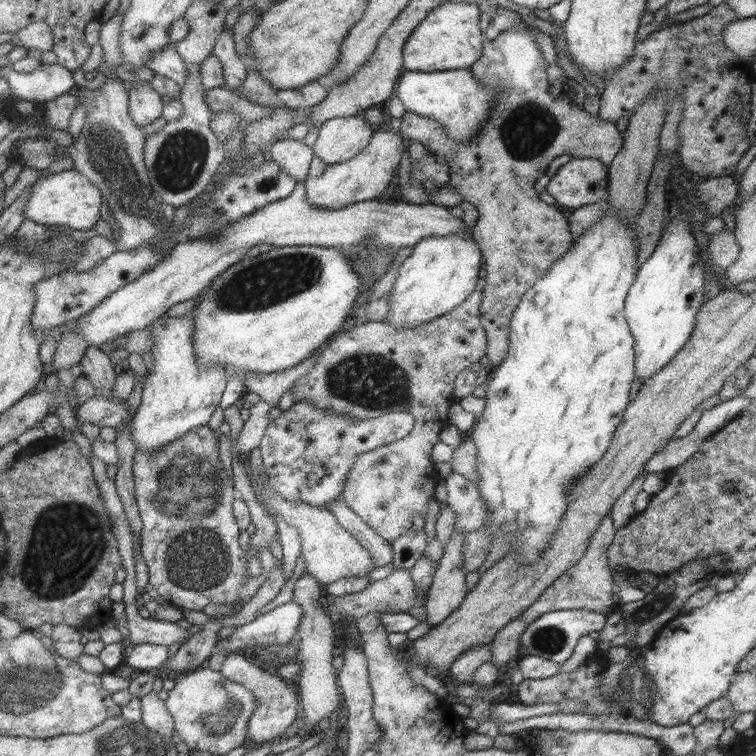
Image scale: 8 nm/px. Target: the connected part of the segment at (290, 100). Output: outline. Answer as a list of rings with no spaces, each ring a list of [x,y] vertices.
[[[313,80],[300,88],[275,90],[275,96],[288,109],[303,111],[315,107],[325,99],[329,88],[318,80]]]

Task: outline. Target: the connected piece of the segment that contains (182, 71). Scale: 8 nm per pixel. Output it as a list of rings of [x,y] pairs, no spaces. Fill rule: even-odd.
[[[173,44],[163,46],[157,52],[151,52],[154,56],[144,65],[146,68],[151,69],[153,73],[164,76],[169,80],[173,80],[178,86],[183,84],[188,79],[188,72],[184,62],[179,58],[178,53],[175,52]]]

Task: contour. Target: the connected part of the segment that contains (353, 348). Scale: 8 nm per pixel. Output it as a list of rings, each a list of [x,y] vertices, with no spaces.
[[[482,289],[474,290],[453,310],[413,328],[393,328],[389,322],[379,321],[357,323],[351,329],[342,330],[337,334],[337,338],[333,338],[330,345],[320,352],[315,365],[301,378],[297,378],[289,388],[294,403],[307,400],[309,404],[313,404],[313,408],[327,410],[331,414],[347,414],[349,418],[357,420],[380,417],[389,411],[405,411],[413,416],[413,428],[401,440],[380,446],[381,452],[377,454],[367,451],[355,457],[353,467],[347,471],[347,478],[357,480],[345,480],[340,496],[369,528],[377,532],[377,536],[389,544],[411,528],[415,514],[424,518],[427,502],[434,498],[434,487],[440,477],[429,458],[441,428],[450,424],[447,408],[454,401],[452,392],[455,377],[461,369],[467,368],[486,354],[486,335],[479,320],[481,296]]]

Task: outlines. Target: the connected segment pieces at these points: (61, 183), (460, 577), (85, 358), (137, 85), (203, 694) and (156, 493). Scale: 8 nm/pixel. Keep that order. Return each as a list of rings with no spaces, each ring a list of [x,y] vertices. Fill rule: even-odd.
[[[75,169],[49,174],[33,183],[23,217],[37,224],[61,225],[75,230],[88,230],[99,220],[100,190]]]
[[[453,532],[436,564],[431,585],[424,598],[425,621],[432,626],[441,623],[468,593],[465,587],[467,573],[462,568],[461,538],[465,532]]]
[[[88,347],[78,362],[82,366],[82,375],[101,392],[101,397],[109,399],[113,392],[116,375],[108,355],[100,349]]]
[[[132,82],[128,91],[129,119],[139,128],[150,125],[159,118],[163,98],[147,85],[147,82]]]
[[[197,668],[195,671],[187,671],[179,676],[173,676],[174,686],[168,691],[168,697],[164,700],[167,712],[171,714],[174,729],[185,742],[188,749],[203,750],[209,754],[225,754],[232,748],[243,744],[247,734],[247,723],[253,709],[255,709],[255,698],[240,685],[226,680],[220,672],[214,672],[210,668]]]
[[[203,424],[191,428],[151,454],[135,449],[132,475],[134,497],[142,522],[140,556],[149,571],[150,588],[157,591],[163,602],[181,610],[201,611],[211,603],[243,606],[249,602],[265,580],[246,578],[246,552],[239,548],[239,529],[231,512],[231,502],[236,497],[233,480],[230,470],[225,470],[219,460],[218,438],[209,426]]]

